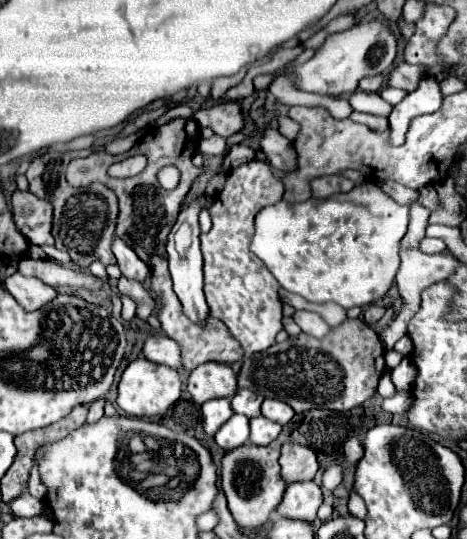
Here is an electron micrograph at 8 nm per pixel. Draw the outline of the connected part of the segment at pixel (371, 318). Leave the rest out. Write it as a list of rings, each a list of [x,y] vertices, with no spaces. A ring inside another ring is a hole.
[[[373,303],[373,305],[369,305],[369,307],[363,311],[363,321],[365,321],[367,325],[373,325],[373,323],[377,323],[377,321],[385,315],[385,311],[387,311],[385,307]]]

